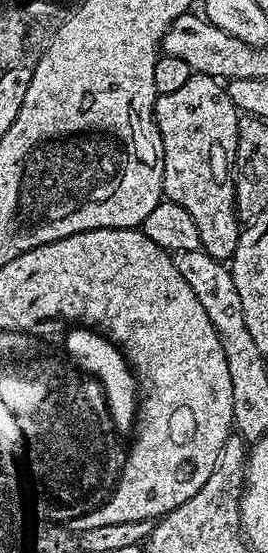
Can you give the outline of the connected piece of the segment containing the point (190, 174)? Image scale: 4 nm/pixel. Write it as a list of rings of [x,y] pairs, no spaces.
[[[191,73],[178,91],[154,99],[154,119],[164,144],[162,193],[196,220],[202,249],[217,262],[234,257],[240,233],[232,177],[239,117],[229,89],[207,74]]]

